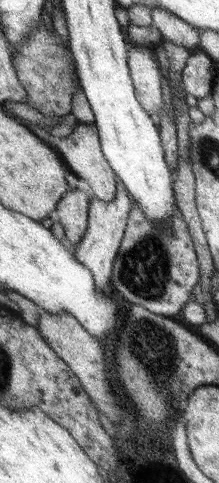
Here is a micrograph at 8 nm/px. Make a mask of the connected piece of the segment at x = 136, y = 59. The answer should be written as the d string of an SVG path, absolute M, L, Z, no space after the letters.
M133 46L130 51L130 57L128 63L131 64L132 79L135 80L135 92L139 98L139 102L143 104L144 111L151 113L158 113L162 109L162 75L160 75L160 69L158 69L158 63L154 61L150 51L145 47L139 48Z

